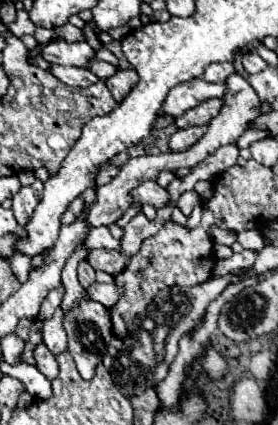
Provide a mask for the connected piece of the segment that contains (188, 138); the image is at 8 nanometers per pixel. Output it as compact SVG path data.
M190 126L190 128L184 128L184 130L178 130L172 138L170 138L170 150L172 152L182 152L182 150L188 150L192 144L196 144L202 134L206 132L206 126Z

